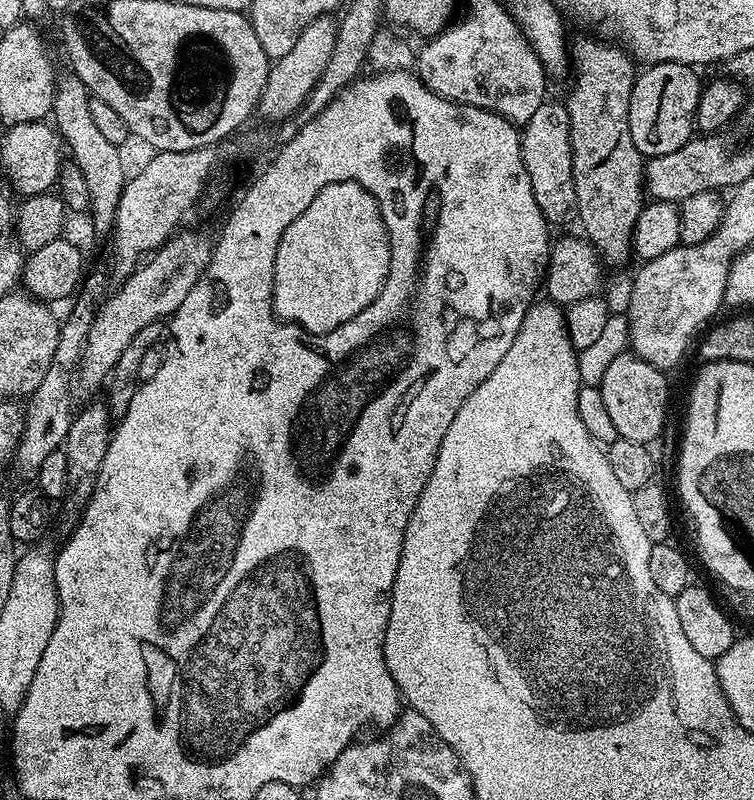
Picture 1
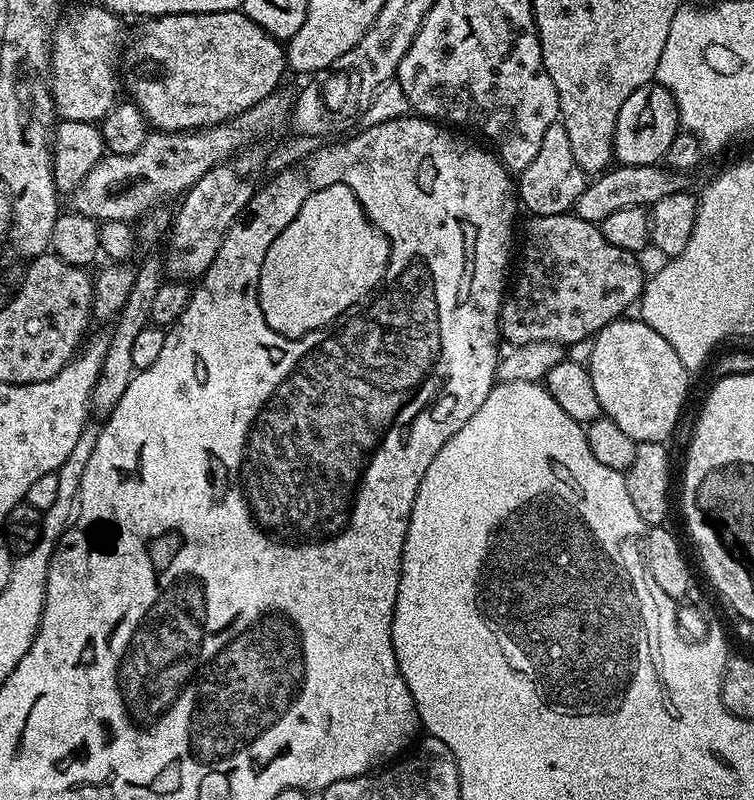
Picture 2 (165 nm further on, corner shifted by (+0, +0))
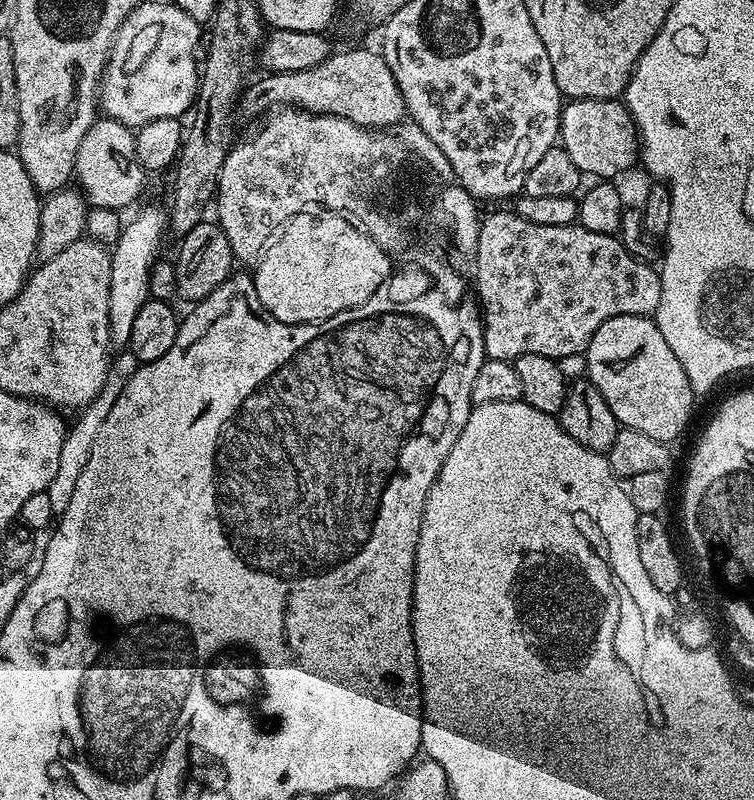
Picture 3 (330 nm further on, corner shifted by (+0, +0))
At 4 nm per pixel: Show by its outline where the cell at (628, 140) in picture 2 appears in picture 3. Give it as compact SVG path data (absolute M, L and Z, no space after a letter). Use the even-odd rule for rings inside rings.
M619 99L615 100L568 100L560 109L559 147L570 154L574 166L585 177L616 178L640 155L640 138L636 121Z

